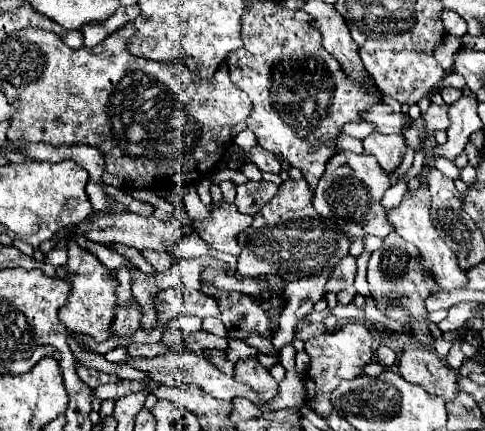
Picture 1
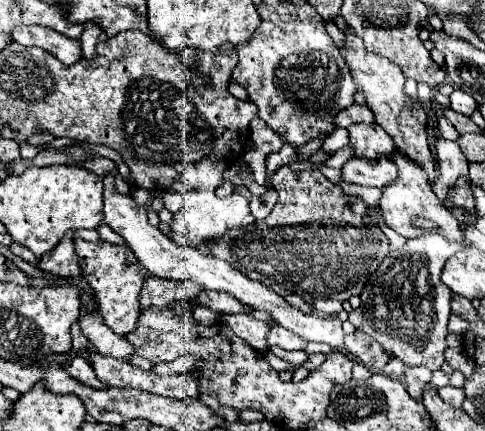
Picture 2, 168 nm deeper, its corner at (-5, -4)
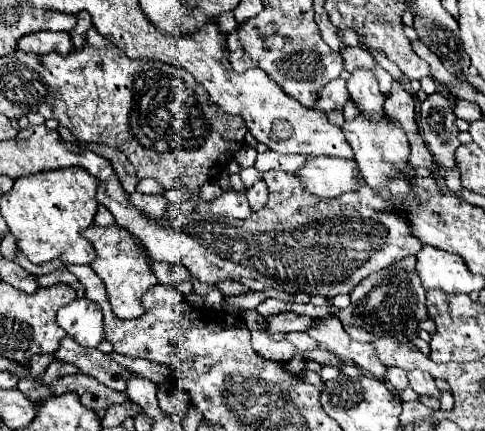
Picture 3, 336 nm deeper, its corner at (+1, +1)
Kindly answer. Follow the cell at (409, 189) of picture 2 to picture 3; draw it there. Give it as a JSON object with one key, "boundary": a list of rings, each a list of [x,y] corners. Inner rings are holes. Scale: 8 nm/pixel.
{"boundary":[[[358,115],[354,121],[346,121],[342,125],[342,131],[344,131],[348,143],[352,145],[360,173],[370,187],[388,187],[394,195],[408,191],[406,177],[390,179],[390,175],[394,171],[398,171],[398,173],[404,171],[408,155],[410,155],[410,145],[408,145],[406,133],[402,131],[402,127],[398,127],[398,123],[390,123],[390,119],[386,119],[384,115],[380,121],[372,121],[372,119],[366,119],[364,115]]]}

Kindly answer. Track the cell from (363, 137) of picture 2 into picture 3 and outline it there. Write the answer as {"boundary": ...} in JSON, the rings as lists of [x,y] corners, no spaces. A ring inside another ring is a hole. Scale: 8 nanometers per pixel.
{"boundary":[[[356,69],[348,79],[350,97],[358,103],[362,115],[370,119],[380,119],[384,115],[384,95],[378,89],[374,71]]]}

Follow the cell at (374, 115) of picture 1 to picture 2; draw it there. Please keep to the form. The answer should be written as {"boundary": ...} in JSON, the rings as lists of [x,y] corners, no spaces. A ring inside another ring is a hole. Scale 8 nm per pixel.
{"boundary":[[[352,104],[344,110],[340,110],[336,116],[336,124],[338,126],[352,126],[352,124],[374,124],[374,116],[372,116],[372,110],[368,106],[360,106],[360,104]]]}

